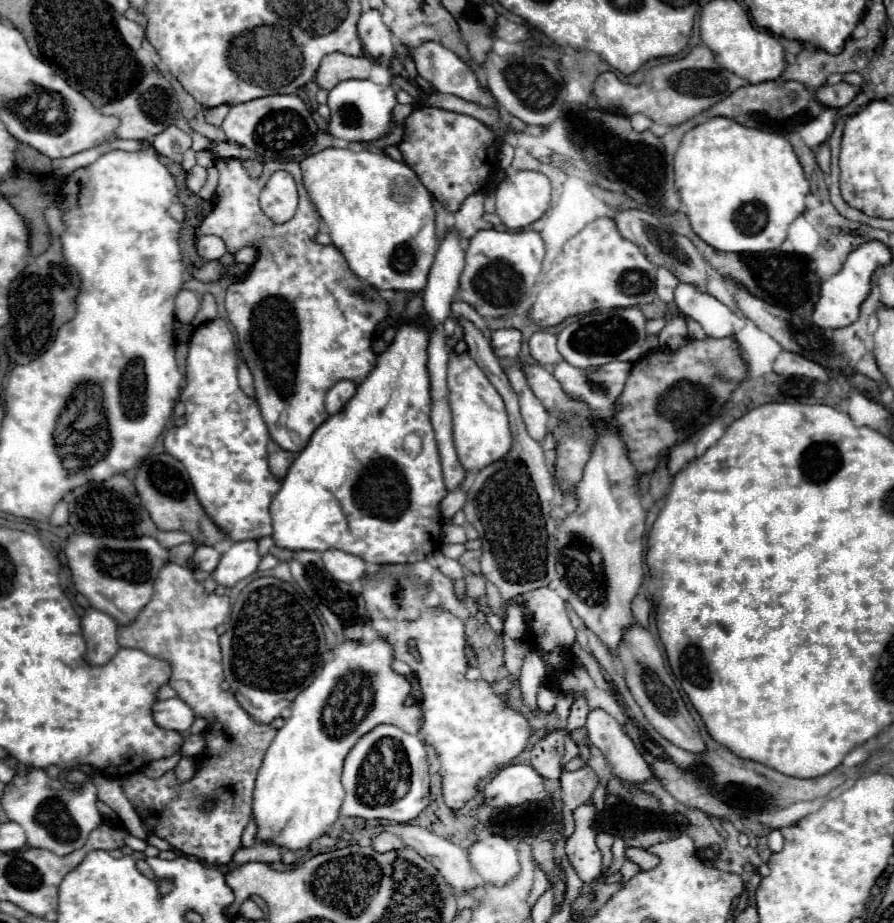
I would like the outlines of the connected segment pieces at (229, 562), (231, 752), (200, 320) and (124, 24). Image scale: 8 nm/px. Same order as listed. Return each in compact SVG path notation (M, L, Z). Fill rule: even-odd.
M256 540L234 542L230 550L222 554L218 568L212 572L212 578L222 586L234 586L238 580L252 576L260 560L262 558L258 554Z
M168 562L168 564L164 564L164 568L160 568L160 574L154 582L152 600L144 606L144 610L138 614L138 618L132 624L118 628L118 644L122 648L138 648L152 656L160 656L160 658L168 660L172 664L172 676L170 676L168 684L178 692L178 698L182 698L188 706L192 706L196 716L206 716L212 720L210 728L206 730L208 746L206 746L202 758L198 760L200 770L198 770L198 774L194 774L192 780L178 784L174 778L174 772L166 772L158 780L152 780L152 778L144 776L142 772L122 778L124 794L134 804L140 818L156 830L156 836L160 836L172 848L184 852L186 856L194 856L208 864L228 864L228 862L232 862L234 852L240 848L242 832L244 832L244 828L250 820L250 814L252 814L254 782L256 782L258 770L262 766L264 754L276 736L276 730L272 730L268 724L254 722L238 706L234 694L230 694L222 688L222 682L224 682L222 650L220 650L220 636L216 632L216 626L226 622L228 616L230 616L230 598L228 596L218 596L214 592L206 594L204 582L196 580L192 568ZM204 800L214 800L218 806L214 810L200 810L200 804Z
M204 296L202 298L202 304L200 304L200 310L198 310L198 314L196 314L196 318L194 318L194 326L200 326L200 324L206 324L206 322L210 322L210 320L214 320L218 316L218 312L216 312L216 302L214 302L214 298L212 296Z
M120 16L120 18L118 18L118 30L120 30L124 42L126 42L132 50L138 50L138 48L140 48L142 38L144 38L142 26L138 26L136 22L132 22L132 20Z

